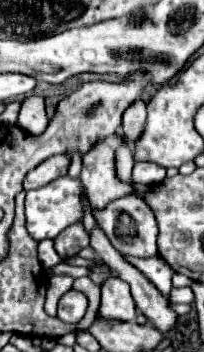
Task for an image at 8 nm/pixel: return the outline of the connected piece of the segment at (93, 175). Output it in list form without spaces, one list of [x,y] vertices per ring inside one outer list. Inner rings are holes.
[[[98,142],[82,156],[80,182],[84,184],[86,196],[94,210],[102,210],[110,200],[128,194],[144,196],[116,176],[116,158],[112,142]]]

